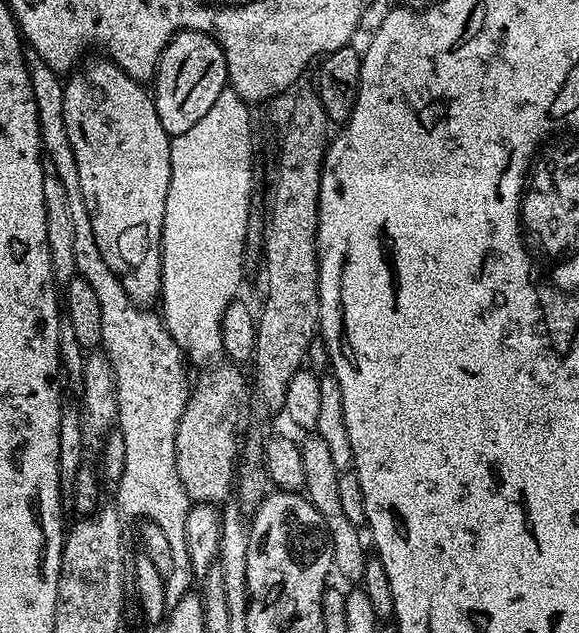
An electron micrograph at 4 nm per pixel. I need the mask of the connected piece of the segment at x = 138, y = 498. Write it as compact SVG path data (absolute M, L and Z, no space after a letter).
M29 50L26 55L26 62L28 65L28 76L30 77L30 85L34 93L34 101L38 105L38 117L40 118L40 146L43 154L46 156L47 166L58 177L62 177L62 186L66 189L66 198L70 201L70 218L74 224L74 257L70 261L71 266L76 266L75 274L81 279L85 279L90 285L90 289L94 289L94 293L98 297L98 305L102 308L102 337L100 342L103 350L107 352L112 360L112 367L116 371L116 396L118 397L118 413L116 418L118 420L118 430L120 431L124 442L126 443L126 463L123 470L122 477L119 482L115 484L116 500L114 506L121 516L136 519L139 515L145 515L143 518L147 522L158 525L158 529L162 529L162 533L166 536L166 541L170 545L170 573L164 577L164 588L166 589L166 605L168 608L178 605L178 601L182 601L182 597L186 597L193 590L192 583L194 583L194 576L192 573L190 552L187 548L186 539L186 521L187 513L193 507L193 502L189 499L186 489L182 485L182 477L178 477L178 465L176 464L176 438L178 437L178 421L182 421L182 413L186 409L186 401L188 400L188 393L190 390L190 378L188 379L189 368L186 366L183 351L180 346L174 341L174 337L170 337L170 333L164 327L164 320L155 310L145 309L141 304L134 302L132 298L122 289L122 285L118 281L116 274L112 272L106 265L106 261L102 261L102 253L98 253L98 241L94 241L94 229L90 229L90 217L88 210L84 204L82 197L82 189L78 185L78 161L74 161L74 149L70 149L70 137L66 137L66 125L64 124L64 85L65 80L61 78L57 72L50 69L50 65L46 65L46 61L42 61L42 57L38 57L38 53Z

